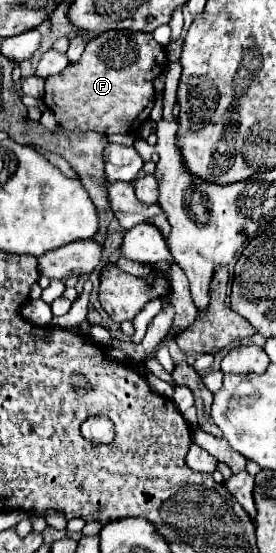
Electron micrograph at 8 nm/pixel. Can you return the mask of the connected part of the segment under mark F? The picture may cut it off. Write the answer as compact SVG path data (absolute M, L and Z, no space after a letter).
M107 30L89 40L81 62L69 64L61 74L45 80L43 102L57 120L55 134L65 132L99 132L99 134L129 134L141 122L149 120L155 102L153 80L165 70L167 54L151 34L135 30Z

